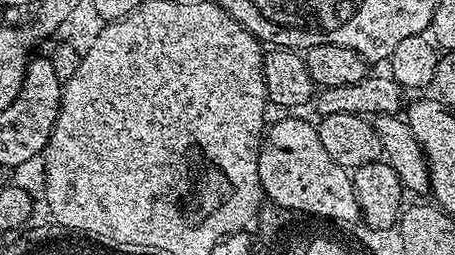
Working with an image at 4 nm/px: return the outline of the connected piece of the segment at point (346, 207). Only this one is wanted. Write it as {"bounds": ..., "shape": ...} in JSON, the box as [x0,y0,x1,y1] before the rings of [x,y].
{"bounds":[258,119,361,223],"shape":[[[281,119],[278,123],[270,122],[261,140],[258,173],[265,182],[264,188],[269,190],[267,197],[270,202],[309,217],[322,215],[325,219],[338,219],[341,223],[358,222],[361,210],[357,205],[353,176],[346,168],[331,161],[327,149],[323,149],[323,144],[319,141],[319,133],[312,122],[309,124],[305,119]]]}

